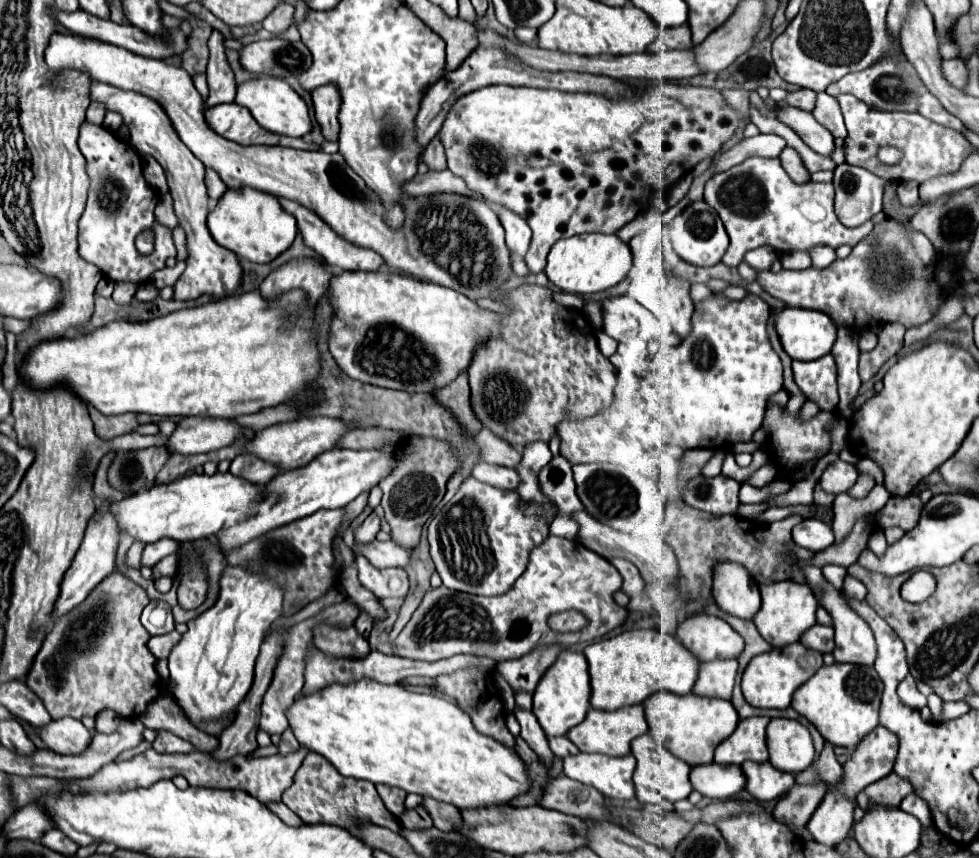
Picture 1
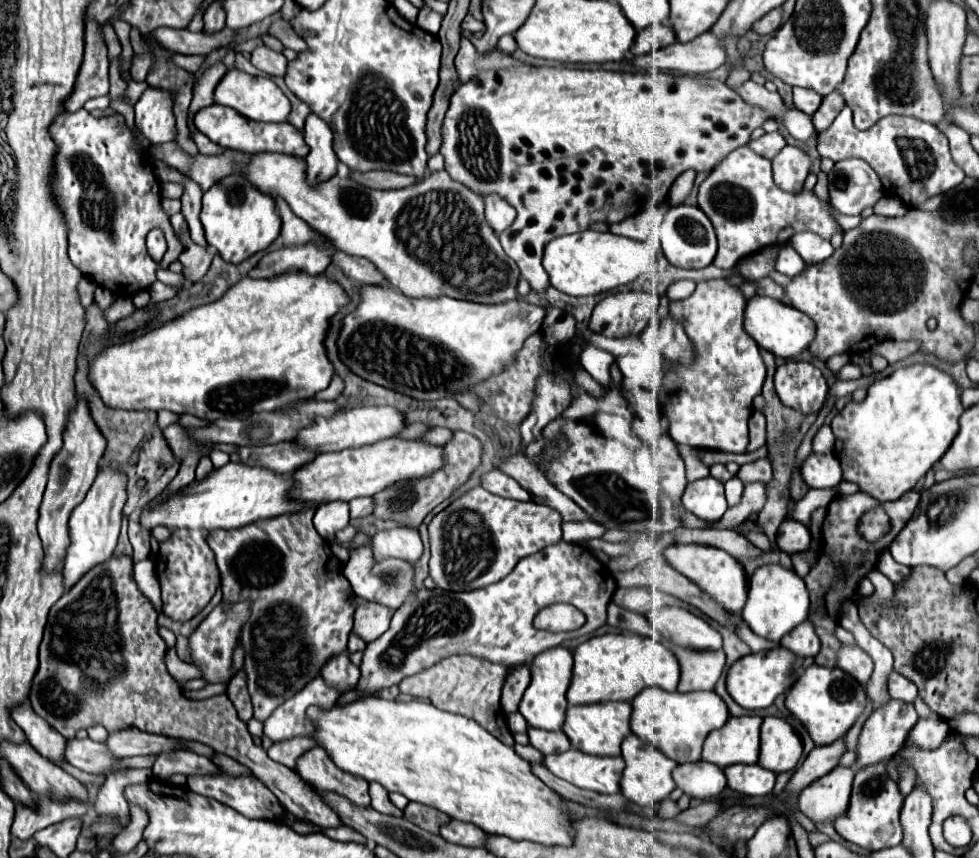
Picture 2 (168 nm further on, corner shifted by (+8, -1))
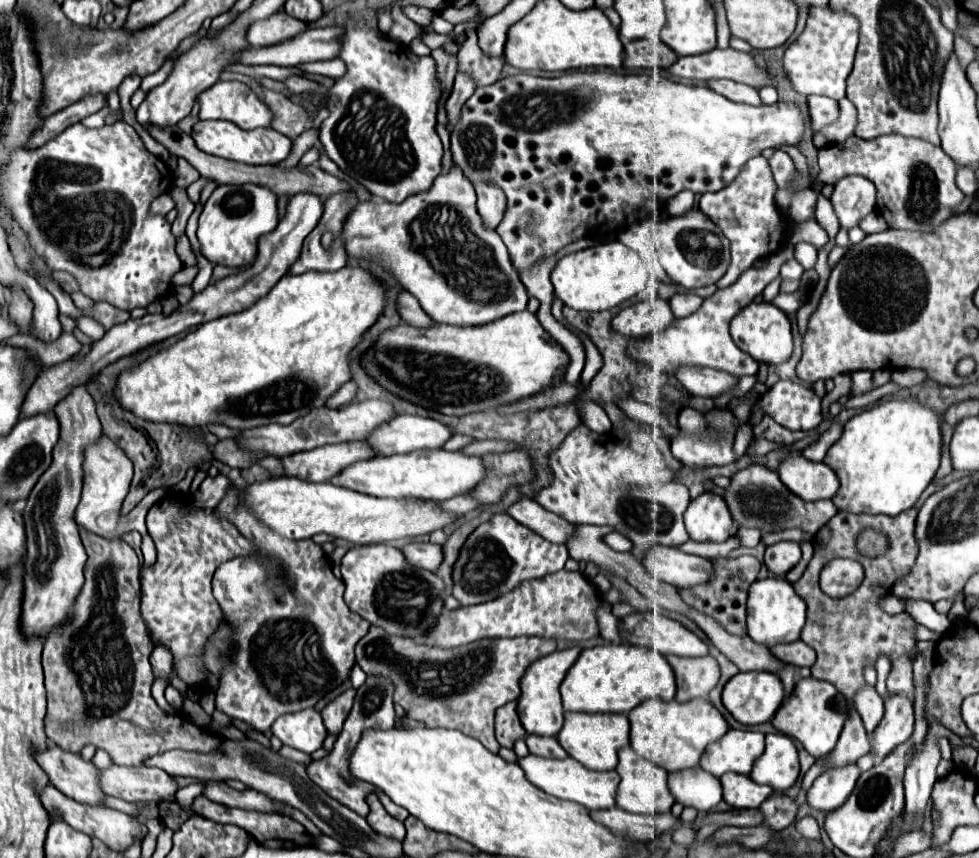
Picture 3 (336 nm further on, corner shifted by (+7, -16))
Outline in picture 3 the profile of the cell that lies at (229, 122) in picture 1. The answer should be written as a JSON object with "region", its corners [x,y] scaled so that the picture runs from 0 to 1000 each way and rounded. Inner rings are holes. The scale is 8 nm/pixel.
{"region":[[[218,140],[218,142],[201,142],[197,147],[195,159],[197,159],[203,175],[218,179],[218,182],[224,182],[224,184],[248,189],[248,191],[285,191],[297,177],[297,163],[279,149],[246,152],[236,142],[220,142]]]}

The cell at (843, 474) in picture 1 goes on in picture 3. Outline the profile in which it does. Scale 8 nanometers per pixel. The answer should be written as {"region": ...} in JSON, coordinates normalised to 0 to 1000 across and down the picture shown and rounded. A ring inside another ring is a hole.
{"region":[[[804,531],[796,538],[794,552],[798,562],[820,583],[849,580],[855,569],[853,550],[841,538],[828,538],[820,531]]]}

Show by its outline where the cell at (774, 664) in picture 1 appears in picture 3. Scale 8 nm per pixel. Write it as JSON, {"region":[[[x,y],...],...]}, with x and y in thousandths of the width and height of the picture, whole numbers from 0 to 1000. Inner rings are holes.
{"region":[[[755,783],[751,786],[739,802],[739,823],[747,830],[747,834],[763,846],[771,846],[771,844],[779,844],[785,841],[794,825],[798,823],[802,811],[800,797],[796,793],[794,786],[788,783]]]}

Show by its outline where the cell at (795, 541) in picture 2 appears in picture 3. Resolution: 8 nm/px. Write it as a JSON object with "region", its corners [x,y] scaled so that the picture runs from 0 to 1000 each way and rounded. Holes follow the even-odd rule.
{"region":[[[794,632],[781,641],[781,660],[794,671],[802,671],[818,653],[816,632]]]}

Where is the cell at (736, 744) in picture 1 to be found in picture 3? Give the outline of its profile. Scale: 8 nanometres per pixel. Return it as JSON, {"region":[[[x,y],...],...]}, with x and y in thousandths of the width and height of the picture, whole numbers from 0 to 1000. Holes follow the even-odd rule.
{"region":[[[745,851],[736,862],[724,867],[714,893],[736,907],[741,900],[765,902],[769,886],[781,874],[781,855],[769,851]]]}

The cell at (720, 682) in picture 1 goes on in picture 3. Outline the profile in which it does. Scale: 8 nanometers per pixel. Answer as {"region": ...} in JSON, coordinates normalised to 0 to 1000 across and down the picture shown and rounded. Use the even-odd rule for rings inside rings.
{"region":[[[728,765],[714,767],[681,767],[689,790],[692,790],[692,818],[702,818],[708,814],[722,814],[724,804],[734,793],[734,774]]]}

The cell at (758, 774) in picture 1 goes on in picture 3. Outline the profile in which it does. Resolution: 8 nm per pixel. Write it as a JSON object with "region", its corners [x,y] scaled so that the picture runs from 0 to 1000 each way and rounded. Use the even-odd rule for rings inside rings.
{"region":[[[743,900],[734,909],[739,916],[739,932],[749,942],[775,942],[777,935],[790,925],[785,916],[777,916],[759,902]]]}

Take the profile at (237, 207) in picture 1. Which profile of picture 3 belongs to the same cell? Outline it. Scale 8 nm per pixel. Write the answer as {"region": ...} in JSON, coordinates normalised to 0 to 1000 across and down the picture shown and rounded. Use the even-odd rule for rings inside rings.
{"region":[[[263,214],[222,217],[203,252],[201,277],[211,303],[230,310],[254,310],[263,296],[263,280],[279,270],[283,261],[283,228],[275,219]]]}

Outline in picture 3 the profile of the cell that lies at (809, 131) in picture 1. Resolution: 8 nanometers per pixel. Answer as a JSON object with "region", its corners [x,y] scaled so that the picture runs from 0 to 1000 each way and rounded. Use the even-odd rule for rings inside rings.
{"region":[[[722,93],[722,103],[730,105],[732,110],[736,110],[749,119],[761,119],[761,121],[769,121],[769,124],[777,121],[773,105],[763,98],[755,98],[749,93]]]}

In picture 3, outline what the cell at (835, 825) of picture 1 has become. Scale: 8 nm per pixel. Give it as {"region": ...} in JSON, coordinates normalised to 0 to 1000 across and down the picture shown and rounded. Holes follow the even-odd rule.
{"region":[[[863,890],[859,895],[845,895],[824,923],[824,935],[841,946],[857,942],[873,918],[879,897],[875,890]]]}

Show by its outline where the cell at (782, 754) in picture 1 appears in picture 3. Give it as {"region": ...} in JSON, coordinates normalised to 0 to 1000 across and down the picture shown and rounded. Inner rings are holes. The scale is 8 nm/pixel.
{"region":[[[783,855],[783,872],[769,890],[765,902],[773,914],[788,916],[792,923],[806,921],[816,904],[816,883],[810,862],[802,855]]]}

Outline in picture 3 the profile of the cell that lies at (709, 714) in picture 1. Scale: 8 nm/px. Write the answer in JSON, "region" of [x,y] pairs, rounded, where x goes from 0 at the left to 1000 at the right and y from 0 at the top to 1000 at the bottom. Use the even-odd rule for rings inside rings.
{"region":[[[675,814],[659,816],[651,825],[647,825],[640,832],[640,837],[645,844],[642,853],[645,872],[653,881],[679,895],[681,900],[692,900],[712,893],[720,869],[726,867],[728,862],[734,862],[745,851],[745,844],[736,834],[736,830],[722,814],[712,814],[698,821],[692,816],[679,818]]]}

